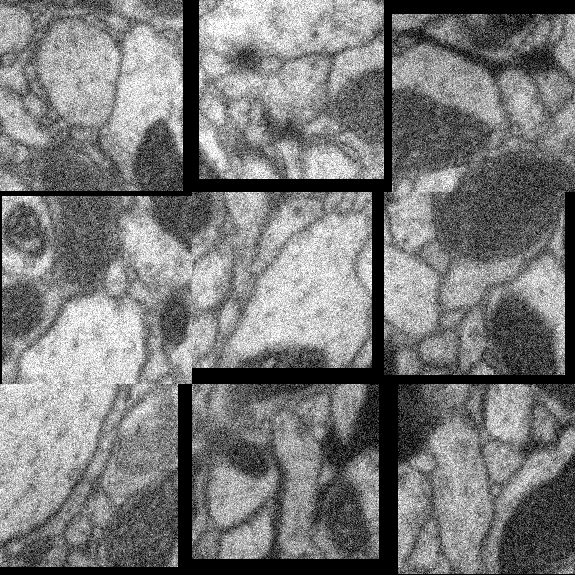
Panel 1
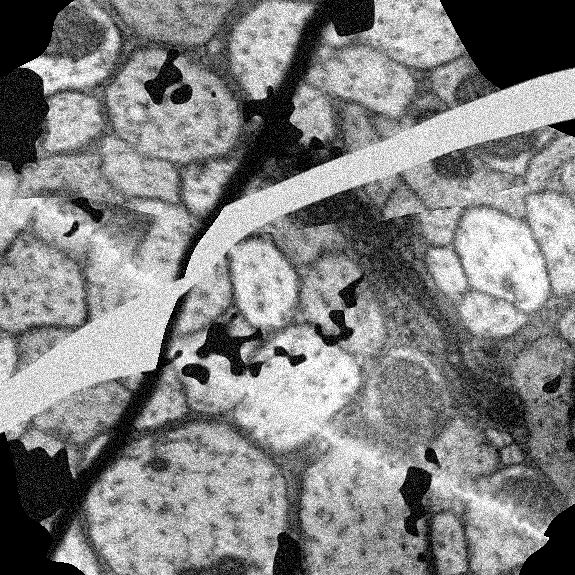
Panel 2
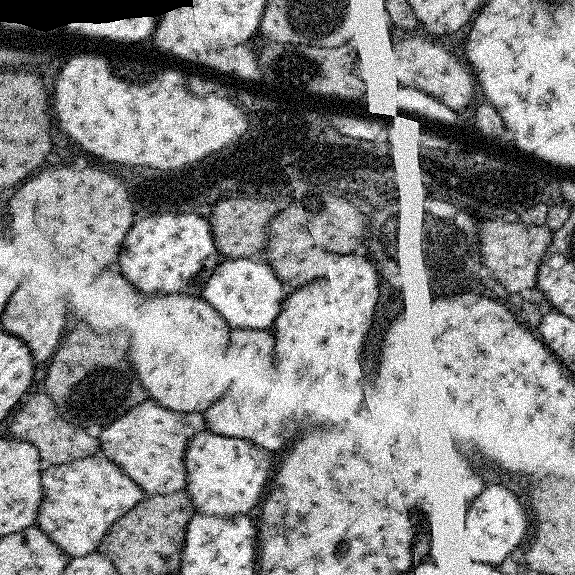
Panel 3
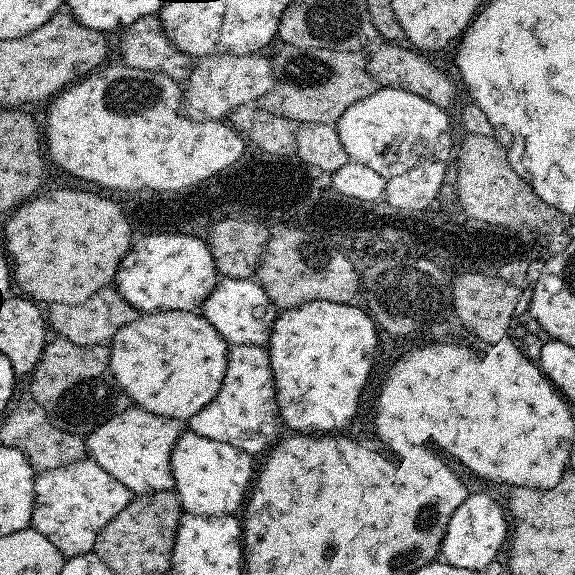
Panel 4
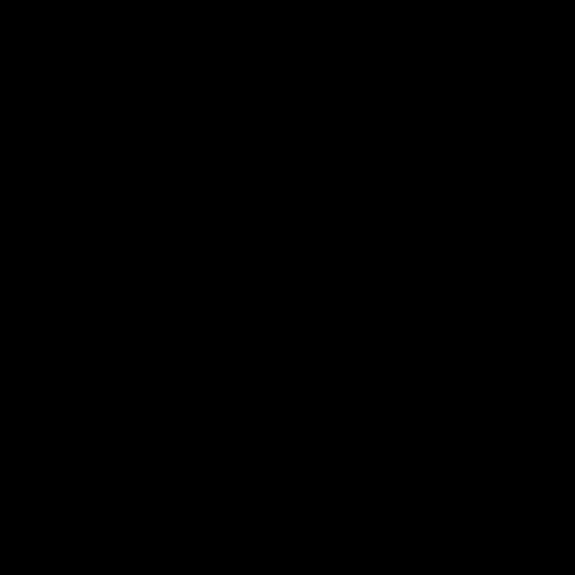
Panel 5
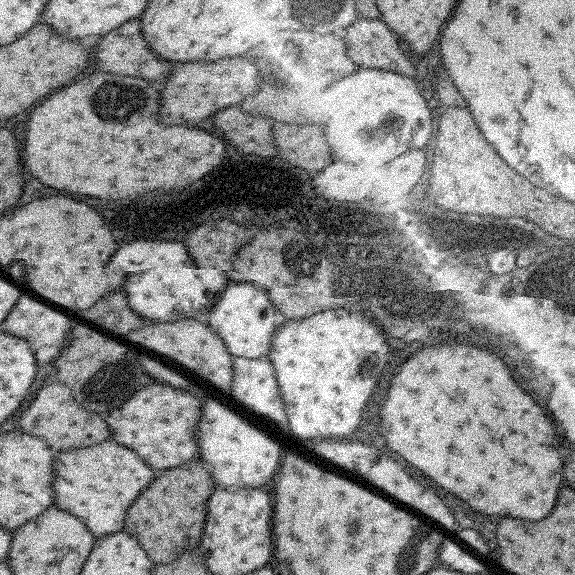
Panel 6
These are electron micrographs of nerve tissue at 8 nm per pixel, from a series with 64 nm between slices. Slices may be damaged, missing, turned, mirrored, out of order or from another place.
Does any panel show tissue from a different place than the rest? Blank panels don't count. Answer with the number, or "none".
1

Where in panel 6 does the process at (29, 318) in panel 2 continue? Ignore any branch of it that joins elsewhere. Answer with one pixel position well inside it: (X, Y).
(98, 483)

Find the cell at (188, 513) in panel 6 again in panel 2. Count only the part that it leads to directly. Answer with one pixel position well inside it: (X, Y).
(75, 403)

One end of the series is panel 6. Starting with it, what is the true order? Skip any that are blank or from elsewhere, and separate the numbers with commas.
6, 4, 3, 2

